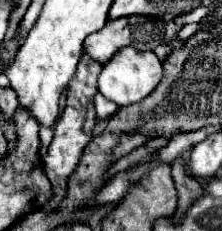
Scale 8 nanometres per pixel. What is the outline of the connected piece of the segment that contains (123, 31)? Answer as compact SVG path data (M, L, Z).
M126 16L108 20L108 24L84 40L86 52L106 64L120 48L132 46L136 50L154 50L164 44L164 20L152 16Z

